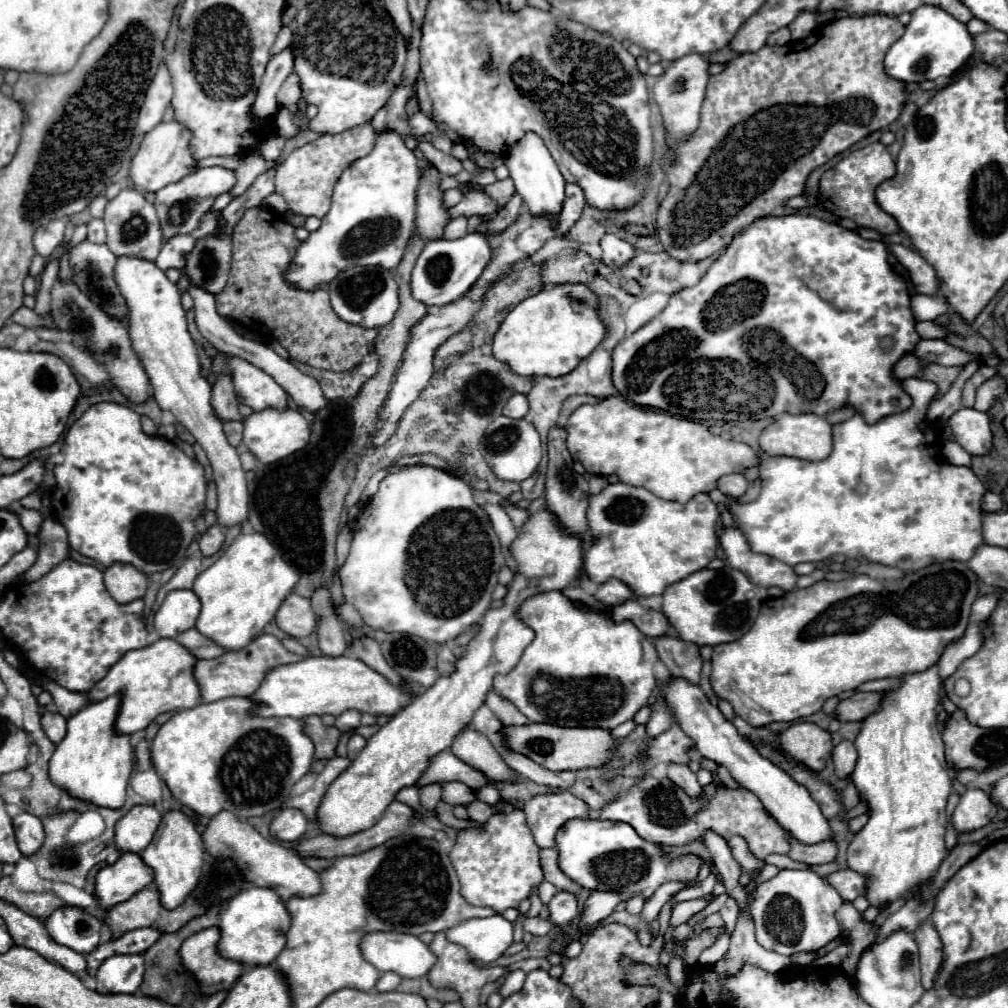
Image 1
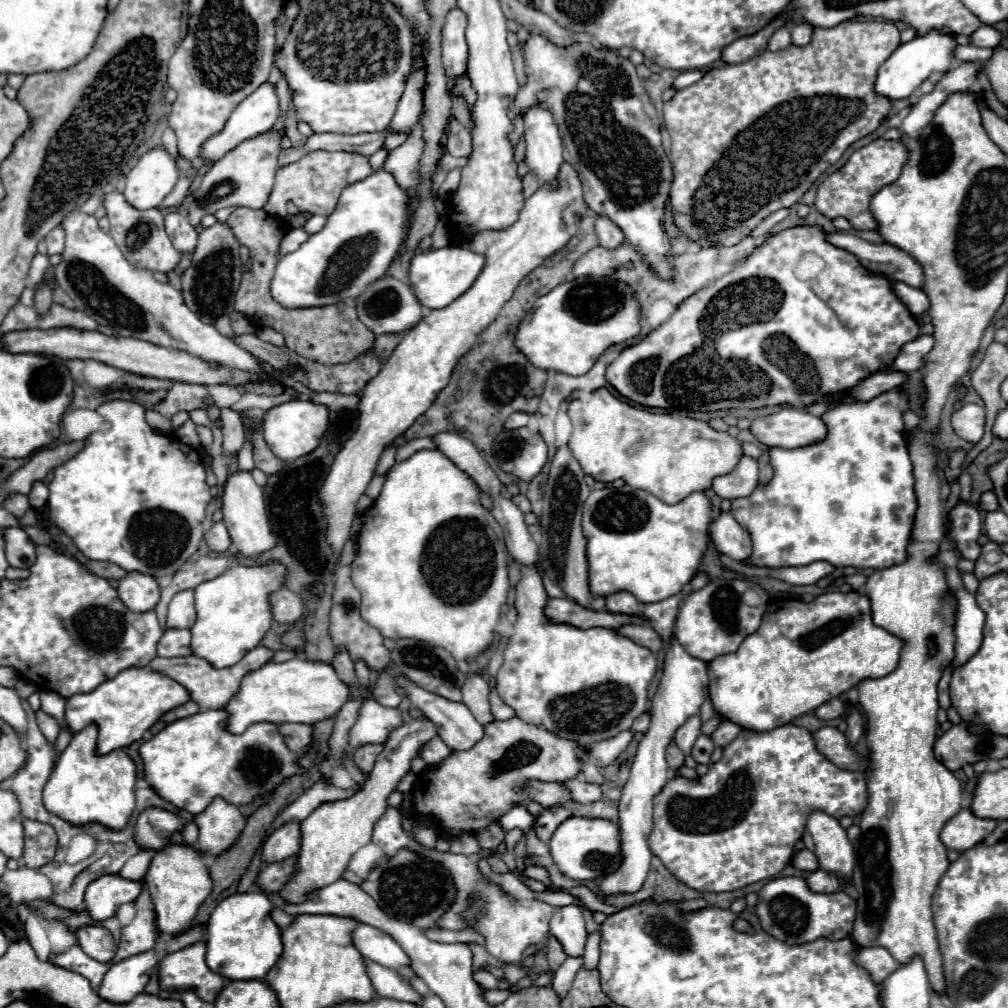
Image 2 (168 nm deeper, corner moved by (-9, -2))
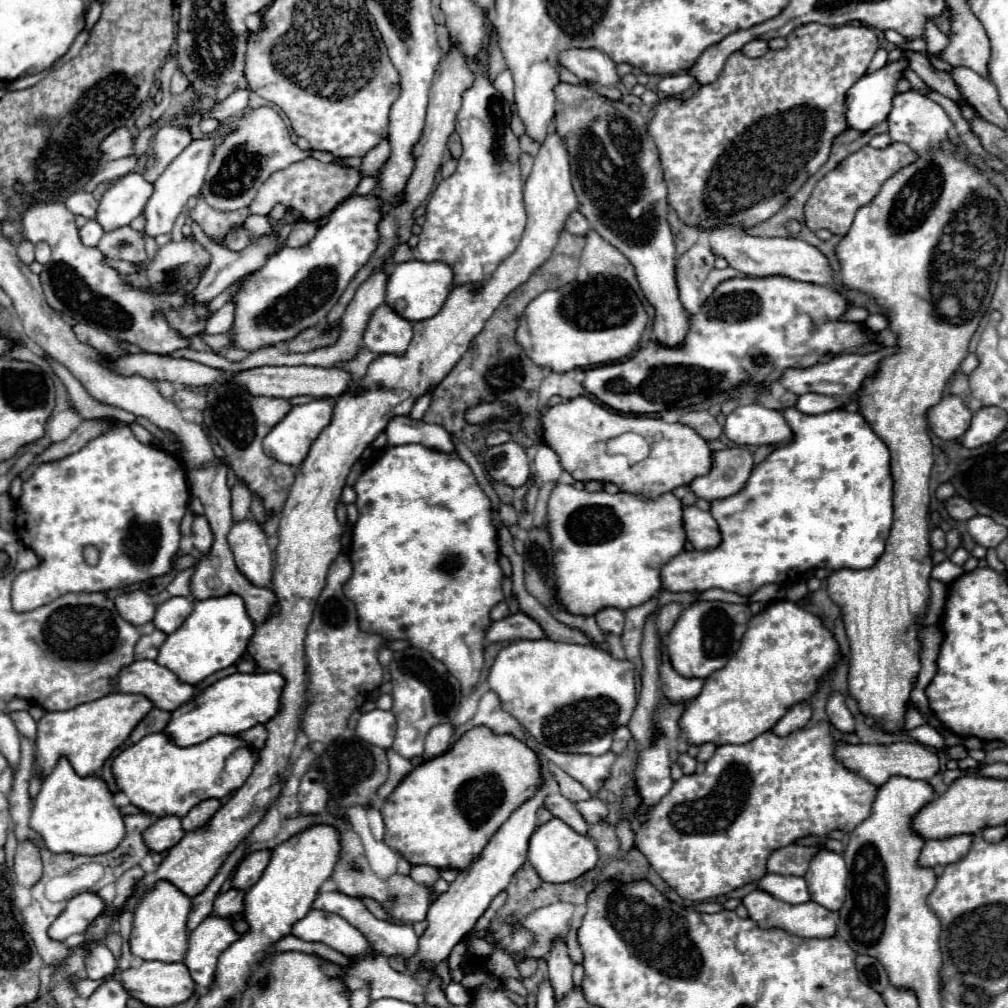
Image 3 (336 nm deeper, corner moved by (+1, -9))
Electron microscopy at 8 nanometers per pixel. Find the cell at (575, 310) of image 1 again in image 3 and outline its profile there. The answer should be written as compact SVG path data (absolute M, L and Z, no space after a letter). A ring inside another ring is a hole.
M594 277L594 281L574 281L554 291L544 291L538 295L524 311L518 323L516 339L524 347L526 355L540 367L548 367L552 371L564 373L576 367L592 367L592 365L608 365L620 359L626 359L638 345L648 323L648 313L636 293L624 279L618 277Z

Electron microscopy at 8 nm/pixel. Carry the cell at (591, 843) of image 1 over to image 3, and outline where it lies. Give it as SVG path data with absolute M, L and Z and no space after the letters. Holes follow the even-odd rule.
M554 817L542 823L530 837L528 861L538 871L538 875L542 875L542 879L546 879L548 883L566 883L590 871L598 861L598 851L596 851L594 841L588 835L576 833L572 827L568 827L566 823Z

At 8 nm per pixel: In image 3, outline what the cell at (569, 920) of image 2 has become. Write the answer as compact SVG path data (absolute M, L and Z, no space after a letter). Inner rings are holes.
M564 941L554 943L552 951L546 957L546 963L548 963L548 973L550 973L548 979L550 979L550 985L554 989L554 999L558 1001L574 989L574 985L572 985L574 963L568 957L568 949L566 949Z

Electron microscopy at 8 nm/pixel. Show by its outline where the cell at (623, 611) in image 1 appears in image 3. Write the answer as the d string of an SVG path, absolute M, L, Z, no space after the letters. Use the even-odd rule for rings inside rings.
M516 613L500 621L492 621L490 627L486 629L486 639L490 643L516 641L516 639L542 639L542 637L544 637L542 627L524 613Z

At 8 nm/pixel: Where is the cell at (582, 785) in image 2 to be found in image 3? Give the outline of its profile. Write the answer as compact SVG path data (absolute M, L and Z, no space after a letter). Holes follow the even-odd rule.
M592 797L592 799L588 799L588 801L576 803L576 809L582 813L582 817L586 819L586 823L590 823L590 825L596 825L596 823L604 821L606 815L608 815L606 803L600 801L598 797Z

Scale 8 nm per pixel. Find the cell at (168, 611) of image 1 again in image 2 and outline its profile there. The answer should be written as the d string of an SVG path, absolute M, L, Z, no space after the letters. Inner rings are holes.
M182 590L178 592L168 608L168 628L192 628L196 622L196 606L194 606L194 592Z

